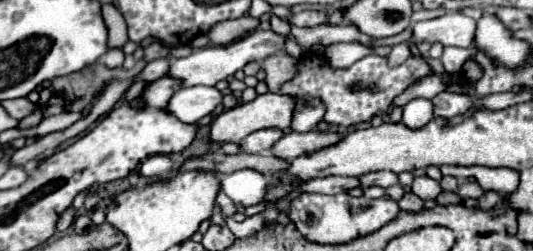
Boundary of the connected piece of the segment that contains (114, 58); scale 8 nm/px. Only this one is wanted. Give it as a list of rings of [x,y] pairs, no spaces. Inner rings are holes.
[[[110,48],[110,50],[100,58],[100,62],[104,62],[106,66],[112,66],[112,68],[122,66],[122,62],[124,62],[124,52],[122,52],[122,48]]]

